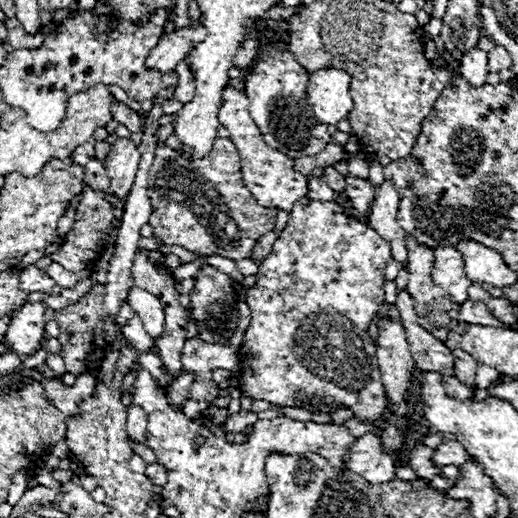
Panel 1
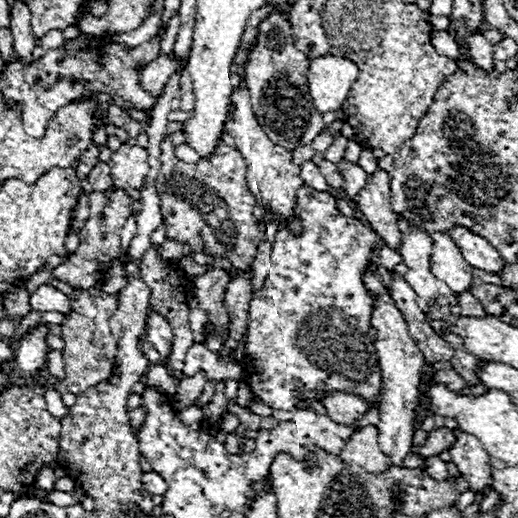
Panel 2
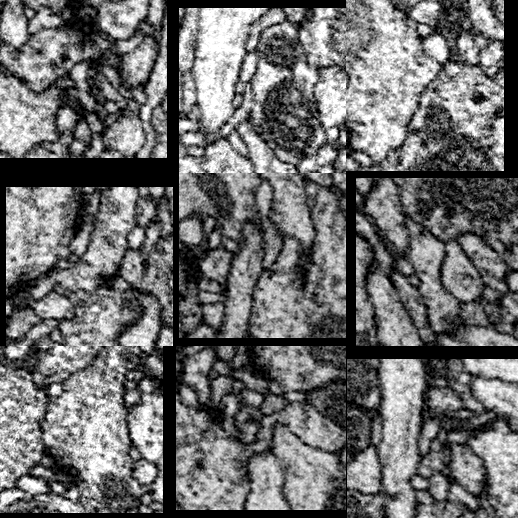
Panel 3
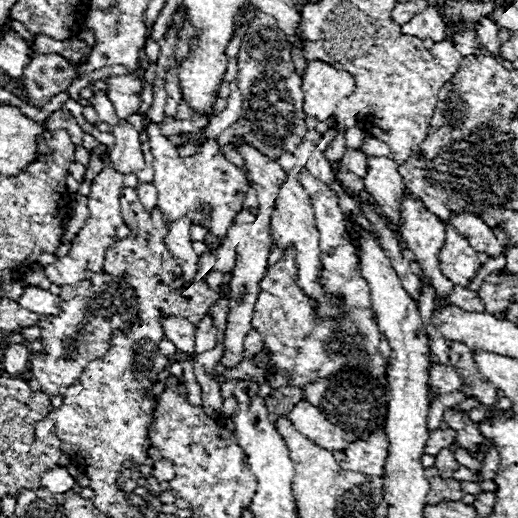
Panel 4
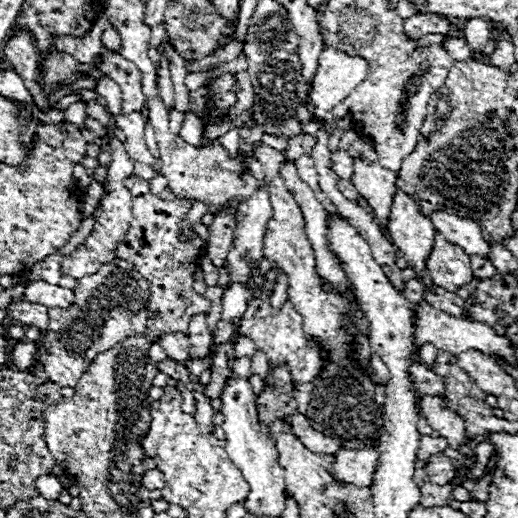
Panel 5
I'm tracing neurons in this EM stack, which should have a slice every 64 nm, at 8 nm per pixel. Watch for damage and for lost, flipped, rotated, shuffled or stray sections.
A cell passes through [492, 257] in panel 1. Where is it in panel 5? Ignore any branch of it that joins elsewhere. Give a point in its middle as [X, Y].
[465, 233]

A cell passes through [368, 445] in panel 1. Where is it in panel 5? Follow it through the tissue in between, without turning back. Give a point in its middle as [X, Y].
[355, 467]

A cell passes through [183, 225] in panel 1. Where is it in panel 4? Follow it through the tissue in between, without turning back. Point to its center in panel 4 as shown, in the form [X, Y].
[207, 187]

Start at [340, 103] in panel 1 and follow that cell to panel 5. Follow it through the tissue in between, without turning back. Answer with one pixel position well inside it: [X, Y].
[338, 73]

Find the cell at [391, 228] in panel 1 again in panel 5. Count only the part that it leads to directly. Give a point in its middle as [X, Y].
[377, 186]

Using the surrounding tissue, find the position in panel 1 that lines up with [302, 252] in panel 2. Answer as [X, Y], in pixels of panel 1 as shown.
[305, 258]

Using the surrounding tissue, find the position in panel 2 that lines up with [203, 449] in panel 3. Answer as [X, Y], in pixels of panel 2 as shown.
[201, 466]

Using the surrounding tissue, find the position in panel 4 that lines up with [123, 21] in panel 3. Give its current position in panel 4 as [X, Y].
[121, 44]

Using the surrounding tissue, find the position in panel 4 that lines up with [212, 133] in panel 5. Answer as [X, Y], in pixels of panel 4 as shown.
[203, 141]

